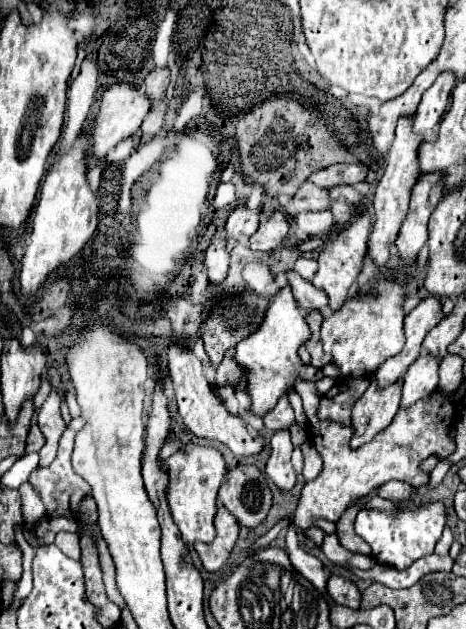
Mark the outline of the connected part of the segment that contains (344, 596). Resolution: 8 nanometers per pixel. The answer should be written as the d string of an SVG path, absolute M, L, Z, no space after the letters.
M332 575L328 581L328 593L338 605L344 605L350 609L360 609L362 593L358 591L358 587L350 579L340 577L340 575Z

